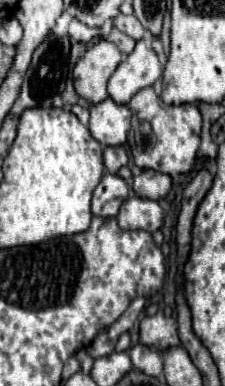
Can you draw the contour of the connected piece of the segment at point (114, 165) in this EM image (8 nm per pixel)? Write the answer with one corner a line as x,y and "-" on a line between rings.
106,147
104,149
104,165
110,173
116,173
120,167
128,165
128,155
124,147

